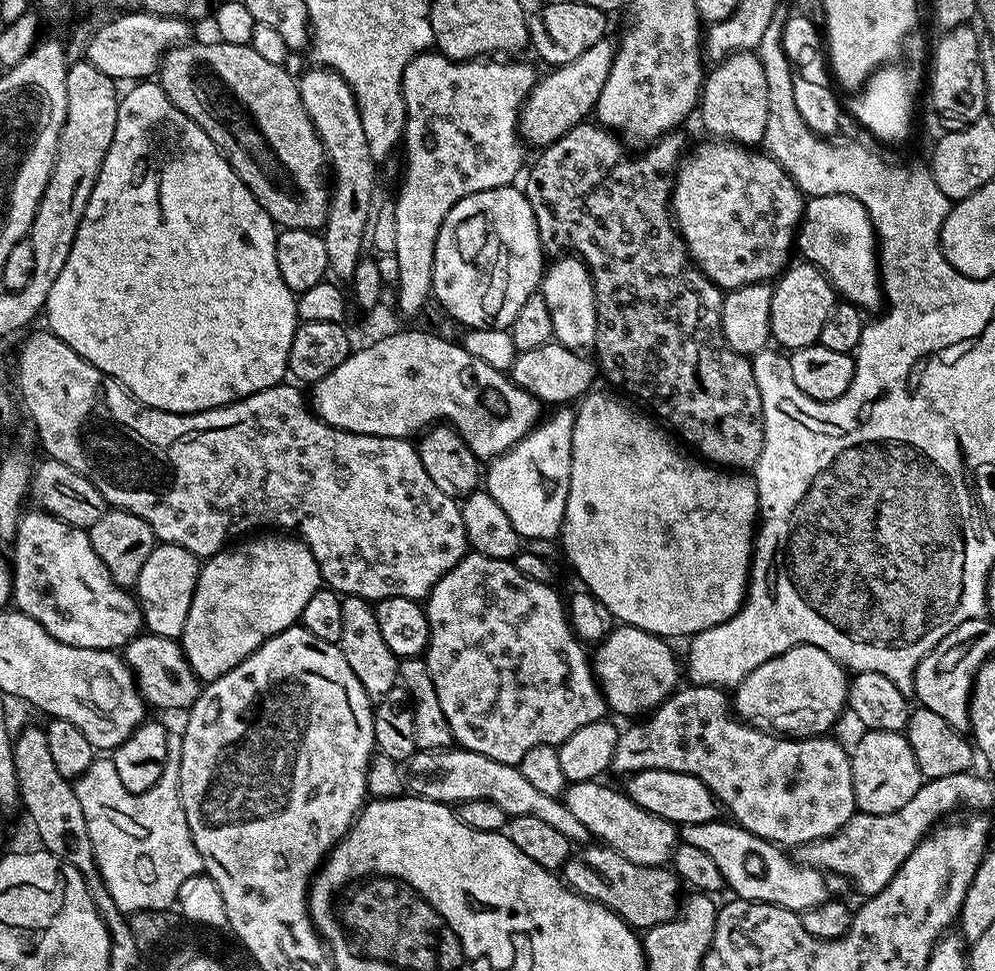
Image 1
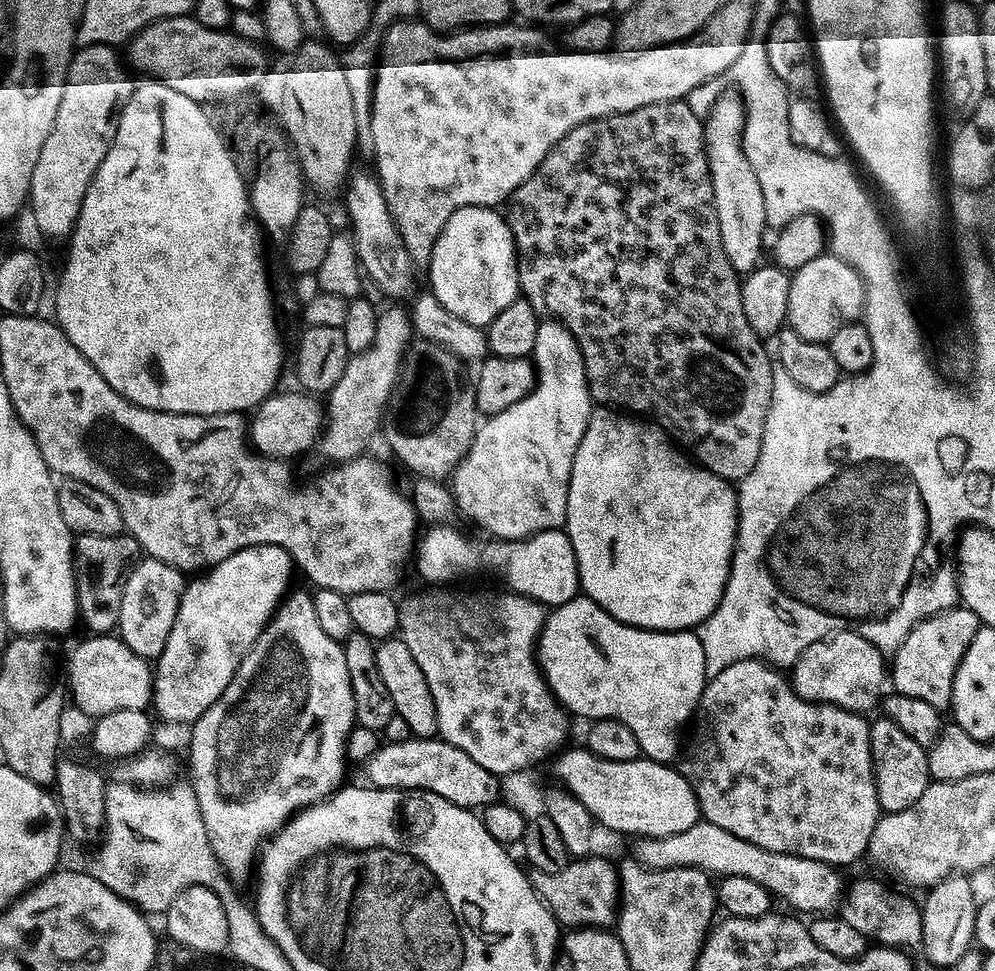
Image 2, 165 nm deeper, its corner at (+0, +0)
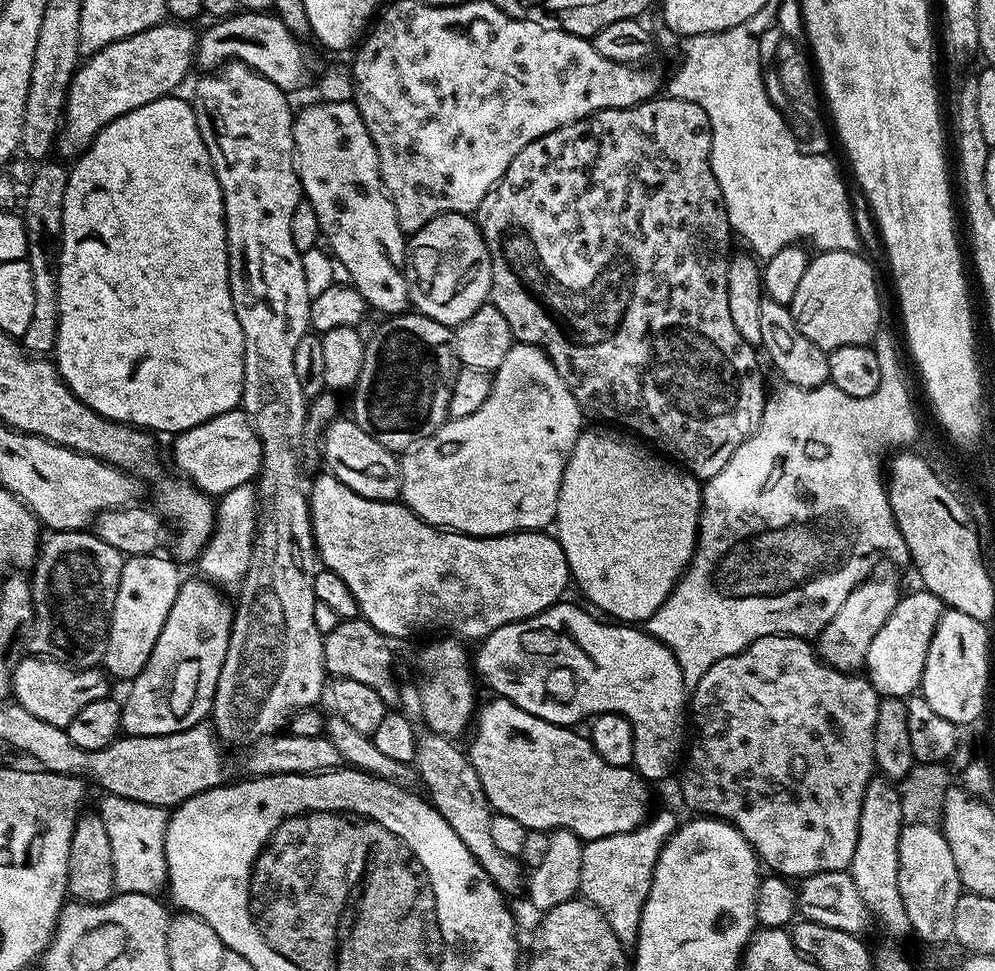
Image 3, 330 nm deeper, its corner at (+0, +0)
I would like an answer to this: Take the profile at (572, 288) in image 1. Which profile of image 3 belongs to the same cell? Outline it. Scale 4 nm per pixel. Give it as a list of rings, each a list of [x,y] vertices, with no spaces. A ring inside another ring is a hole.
[[[513,343],[512,349],[506,354],[506,358],[500,363],[500,367],[495,369],[494,379],[491,381],[486,403],[474,414],[449,419],[440,425],[438,435],[435,438],[428,438],[417,443],[415,447],[399,457],[399,479],[403,484],[403,503],[418,519],[434,525],[435,528],[464,532],[468,536],[502,536],[506,532],[526,532],[543,529],[553,523],[556,515],[556,503],[560,493],[560,483],[564,477],[564,468],[568,465],[568,458],[572,454],[572,448],[576,445],[576,440],[580,437],[582,431],[580,416],[582,417],[580,403],[574,398],[571,388],[564,383],[564,377],[552,364],[547,352],[542,348],[537,348],[535,344]]]

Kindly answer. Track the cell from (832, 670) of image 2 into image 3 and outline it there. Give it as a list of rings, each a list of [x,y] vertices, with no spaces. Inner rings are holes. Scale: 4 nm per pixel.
[[[875,576],[857,584],[851,592],[845,595],[844,605],[838,610],[838,614],[834,614],[831,622],[825,626],[823,632],[819,633],[819,655],[839,672],[852,674],[865,667],[870,644],[874,642],[878,630],[882,630],[888,617],[893,615],[901,599],[902,591],[900,592],[894,577]]]

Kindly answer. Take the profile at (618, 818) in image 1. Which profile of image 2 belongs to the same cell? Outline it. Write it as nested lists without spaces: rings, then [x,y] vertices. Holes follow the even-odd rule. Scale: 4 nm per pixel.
[[[703,818],[690,826],[690,830],[682,830],[682,834],[646,836],[635,842],[635,859],[647,869],[690,866],[701,868],[709,874],[742,874],[742,878],[751,878],[753,882],[766,886],[773,897],[780,899],[781,896],[794,907],[811,914],[824,914],[835,909],[844,888],[836,873],[839,871],[833,865],[789,852],[771,852],[762,846],[754,846],[754,842],[746,842],[730,834],[730,830],[722,830],[722,826],[714,826]]]

